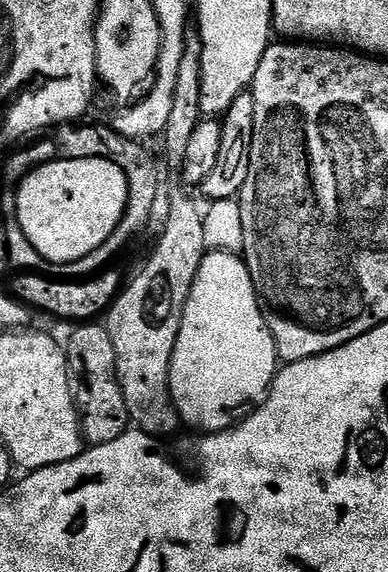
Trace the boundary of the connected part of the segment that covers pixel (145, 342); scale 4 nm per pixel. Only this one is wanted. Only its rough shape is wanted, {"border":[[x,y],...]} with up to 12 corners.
{"border":[[187,32],[162,134],[168,215],[104,326],[129,420],[182,422],[169,371],[208,252],[184,184],[202,119],[199,32]]}

